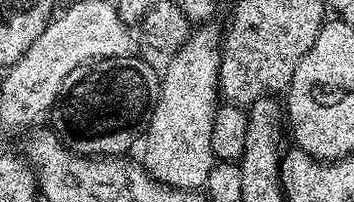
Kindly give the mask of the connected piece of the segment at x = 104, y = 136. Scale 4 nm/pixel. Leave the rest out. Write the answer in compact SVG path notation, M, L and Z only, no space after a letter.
M138 55L113 57L75 68L58 90L55 130L69 149L84 156L123 156L147 132L160 93L160 77Z

